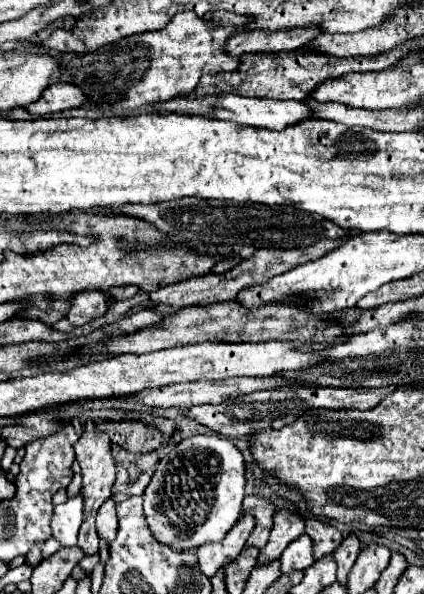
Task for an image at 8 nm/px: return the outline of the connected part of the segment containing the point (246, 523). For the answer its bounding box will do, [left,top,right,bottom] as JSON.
[197,513,253,577]

